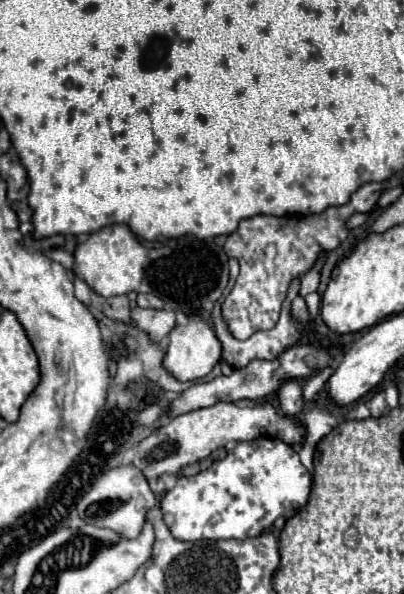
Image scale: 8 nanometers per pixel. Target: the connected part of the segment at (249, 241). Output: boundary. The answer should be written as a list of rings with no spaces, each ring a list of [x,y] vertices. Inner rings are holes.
[[[329,207],[319,215],[291,219],[257,215],[251,217],[251,221],[243,219],[237,231],[227,237],[223,251],[239,261],[241,273],[233,291],[223,301],[221,311],[229,333],[235,339],[247,339],[257,331],[273,329],[279,319],[281,303],[287,295],[289,283],[295,277],[311,271],[319,253],[333,251],[347,239],[349,229],[341,221],[339,211],[339,207]]]

